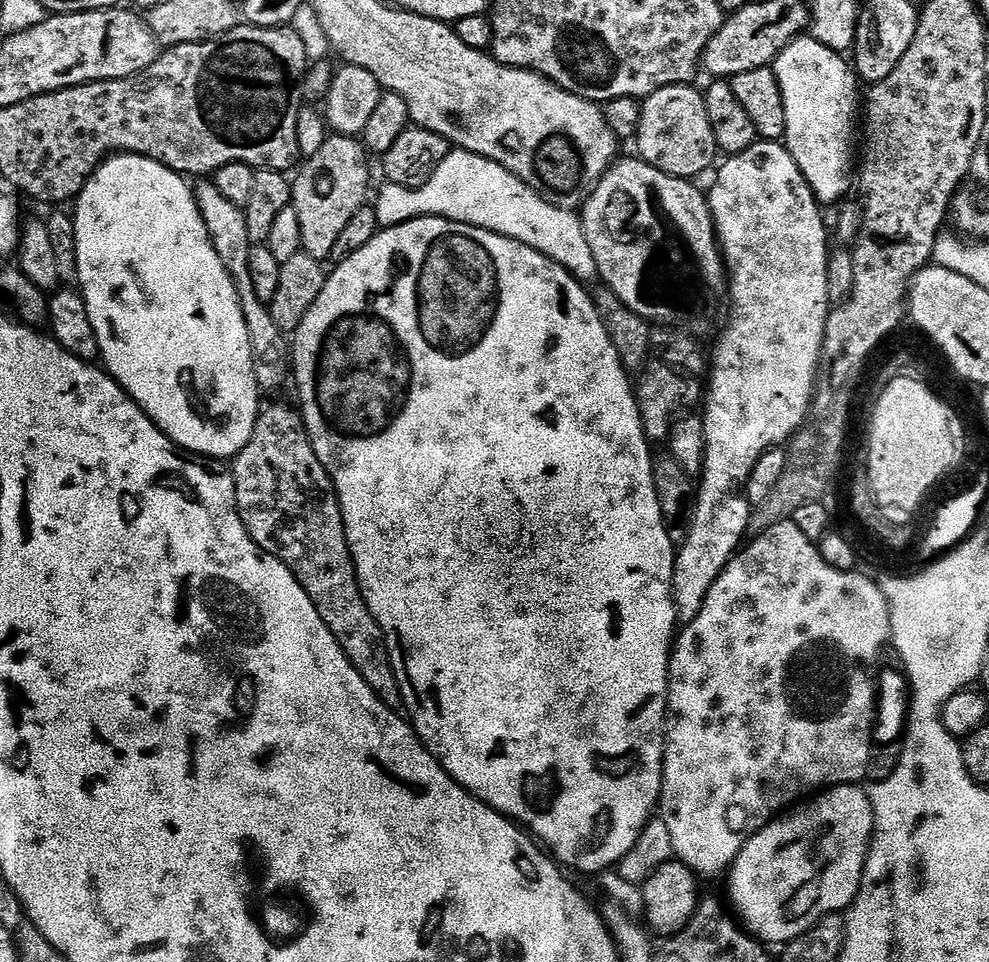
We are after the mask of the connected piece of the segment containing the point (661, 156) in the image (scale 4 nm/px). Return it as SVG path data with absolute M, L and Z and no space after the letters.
M671 84L645 96L640 109L642 118L638 122L638 134L634 137L639 159L668 176L677 176L679 180L697 178L717 163L714 130L710 130L704 93L699 87L696 89L696 86Z

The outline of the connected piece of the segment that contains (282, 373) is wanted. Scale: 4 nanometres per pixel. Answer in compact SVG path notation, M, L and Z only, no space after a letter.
M200 182L195 185L196 205L204 219L206 230L212 239L214 250L218 250L218 258L226 266L234 286L238 290L238 298L242 306L242 314L246 322L246 330L250 330L250 346L254 362L254 378L258 382L261 393L276 392L290 376L290 340L278 326L274 326L269 305L263 304L254 294L254 284L250 282L250 250L254 247L250 234L246 230L246 218L243 208L234 206L218 191L214 182Z

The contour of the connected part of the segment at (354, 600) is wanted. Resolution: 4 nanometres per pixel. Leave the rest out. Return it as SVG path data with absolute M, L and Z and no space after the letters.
M265 403L256 419L250 442L246 442L243 450L231 461L230 471L236 487L236 509L240 511L250 538L263 552L276 556L292 571L294 578L314 602L322 622L326 622L330 634L334 634L340 649L354 670L358 670L366 686L370 686L370 690L374 690L376 697L384 704L399 705L400 691L396 685L396 675L392 673L392 663L388 660L388 650L382 643L378 622L370 614L356 581L336 488L322 462L318 462L318 454L314 454L314 446L308 431L304 429L299 411L295 407L287 408L284 404Z

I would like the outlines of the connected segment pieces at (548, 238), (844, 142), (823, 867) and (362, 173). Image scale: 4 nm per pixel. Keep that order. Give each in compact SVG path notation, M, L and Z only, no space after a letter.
M452 150L446 158L442 158L438 170L434 170L434 174L430 174L430 178L423 184L409 186L384 182L381 185L376 200L374 196L374 207L381 229L393 228L423 216L441 216L444 220L469 224L475 228L485 228L511 240L522 242L541 252L547 260L552 260L559 267L565 268L569 274L581 282L597 279L594 254L590 254L590 242L586 242L586 234L579 215L571 208L559 208L551 204L549 200L543 200L531 186L518 179L510 170L506 170L506 166L490 158L473 152Z
M801 34L796 39L790 41L788 45L782 49L776 56L774 61L776 69L776 77L778 78L778 86L782 90L782 102L786 106L786 130L784 131L783 145L788 149L788 153L794 158L794 162L798 166L798 170L802 170L802 174L806 178L806 182L812 188L817 201L821 205L836 206L845 199L844 196L848 192L848 188L844 183L848 180L848 171L854 168L854 148L852 152L852 135L858 132L858 112L856 116L856 84L858 85L858 77L854 71L853 65L841 53L830 50L826 46L822 46L822 42L812 39L811 35Z
M838 784L834 788L821 791L811 798L797 803L791 810L785 811L783 814L777 816L776 819L771 820L762 830L758 830L758 834L751 836L742 846L738 858L726 873L729 900L727 900L727 903L730 905L731 911L735 913L739 923L743 925L751 935L768 946L773 946L772 944L777 944L777 946L789 944L790 941L798 938L810 926L817 924L823 916L843 913L845 910L851 908L853 902L856 900L856 895L862 882L864 867L868 861L868 849L872 847L872 833L875 826L876 816L872 813L872 803L870 802L868 793L863 787L855 784Z
M332 134L329 135L326 142L322 142L318 154L307 157L299 165L292 180L292 203L290 206L298 214L300 247L303 251L309 252L315 260L324 262L331 257L334 242L338 242L338 234L342 234L344 227L350 223L350 218L354 218L354 213L369 199L368 160L370 161L369 153L357 137Z

